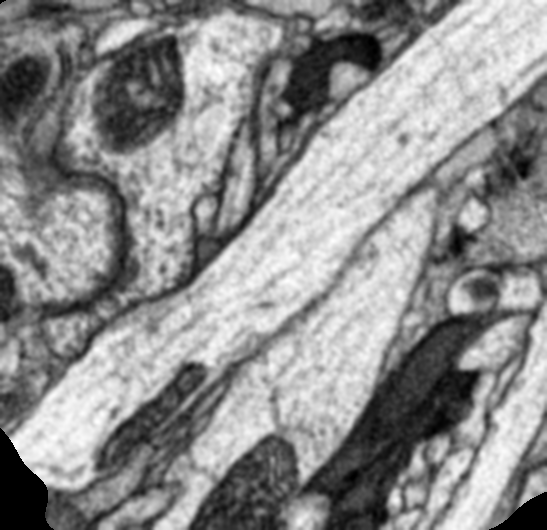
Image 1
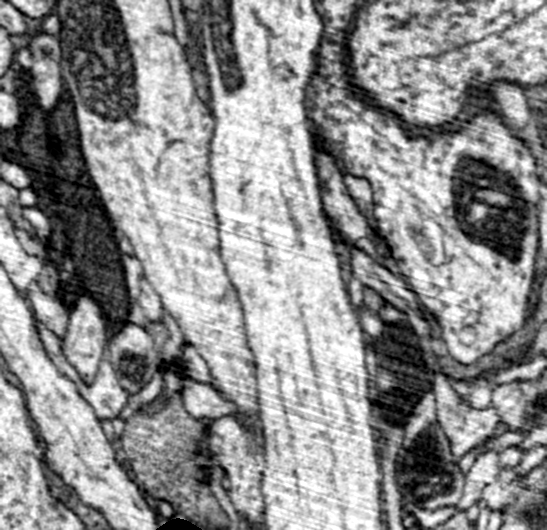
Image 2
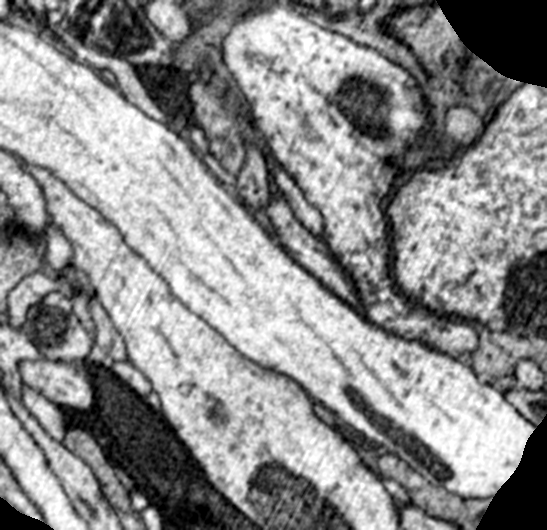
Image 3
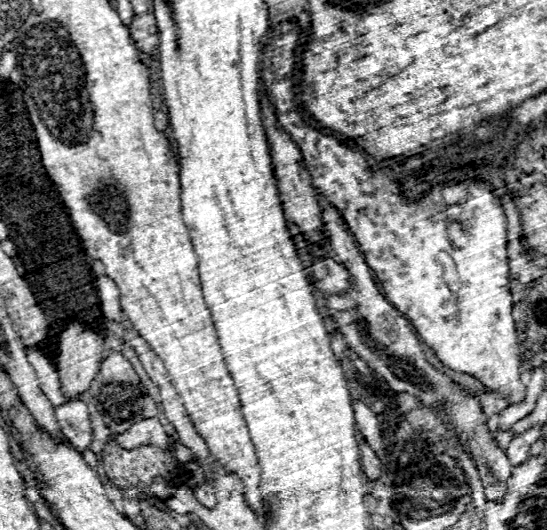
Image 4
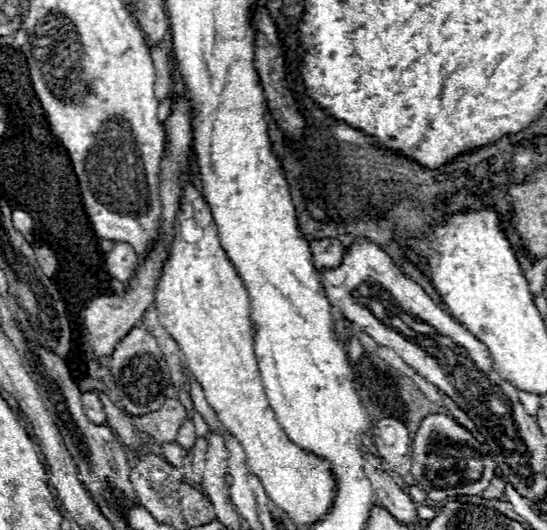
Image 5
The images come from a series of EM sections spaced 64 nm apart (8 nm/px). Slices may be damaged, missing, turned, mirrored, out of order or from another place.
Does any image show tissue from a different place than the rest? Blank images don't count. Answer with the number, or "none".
none

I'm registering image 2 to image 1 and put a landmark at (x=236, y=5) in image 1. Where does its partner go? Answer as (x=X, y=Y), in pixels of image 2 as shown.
(x=507, y=333)

